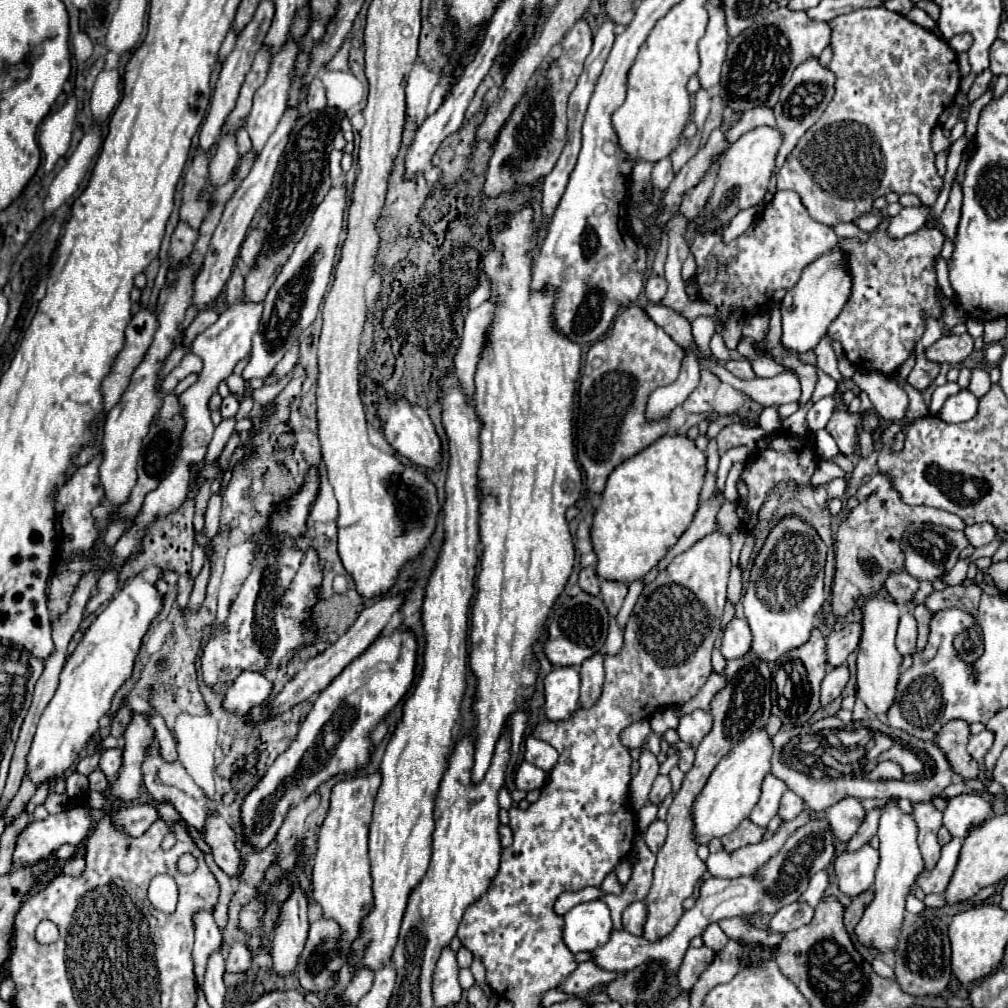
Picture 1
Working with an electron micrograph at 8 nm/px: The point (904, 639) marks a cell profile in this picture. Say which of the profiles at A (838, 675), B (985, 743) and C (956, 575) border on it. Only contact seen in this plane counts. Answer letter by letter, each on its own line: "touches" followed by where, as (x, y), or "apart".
A: apart
B: apart
C: apart

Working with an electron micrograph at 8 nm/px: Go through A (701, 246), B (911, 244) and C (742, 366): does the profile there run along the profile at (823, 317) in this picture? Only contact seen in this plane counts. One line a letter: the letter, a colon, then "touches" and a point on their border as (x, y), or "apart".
A: touches (809, 263)
B: touches (850, 288)
C: apart

